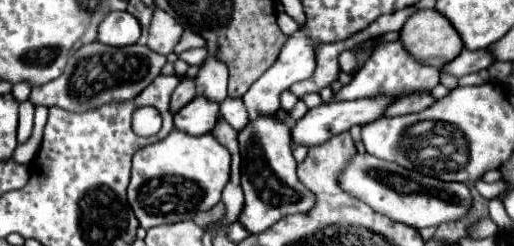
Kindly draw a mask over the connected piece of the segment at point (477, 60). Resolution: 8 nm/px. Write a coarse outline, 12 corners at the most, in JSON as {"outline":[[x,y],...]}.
{"outline":[[462,50],[442,70],[454,76],[480,72],[494,62],[490,50]]}

